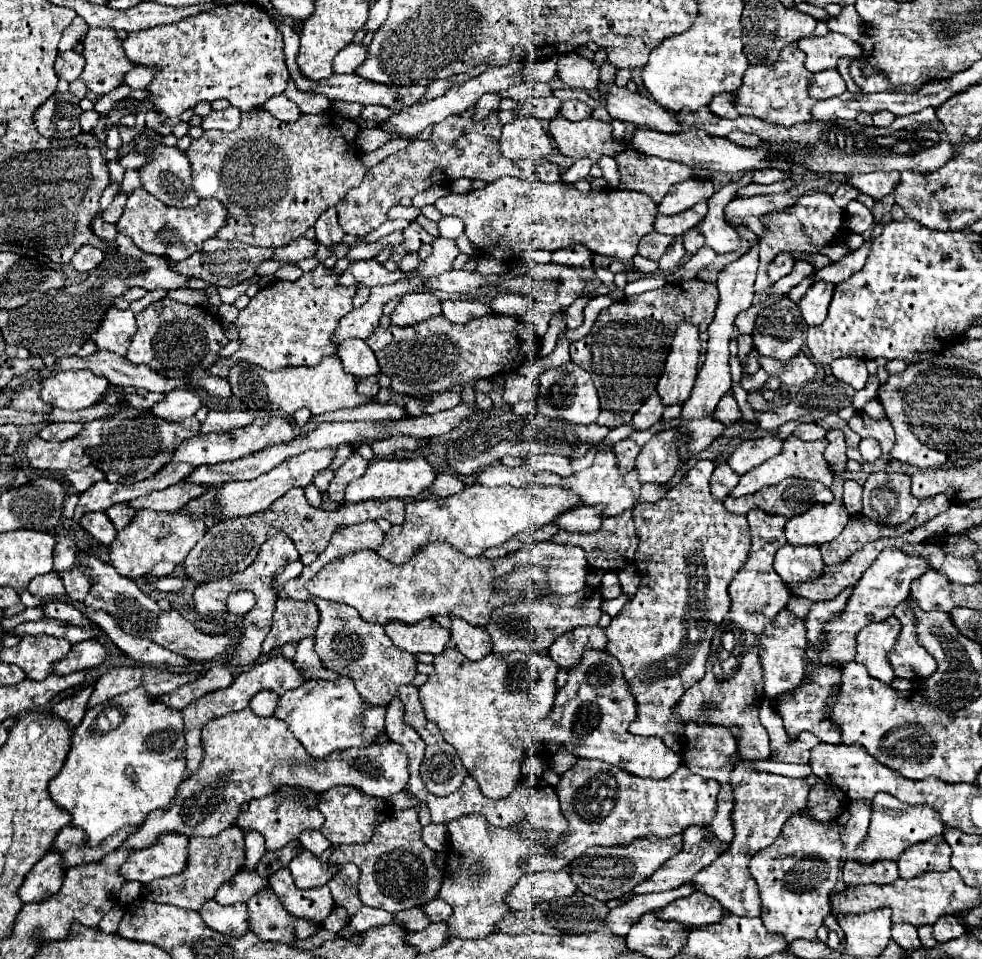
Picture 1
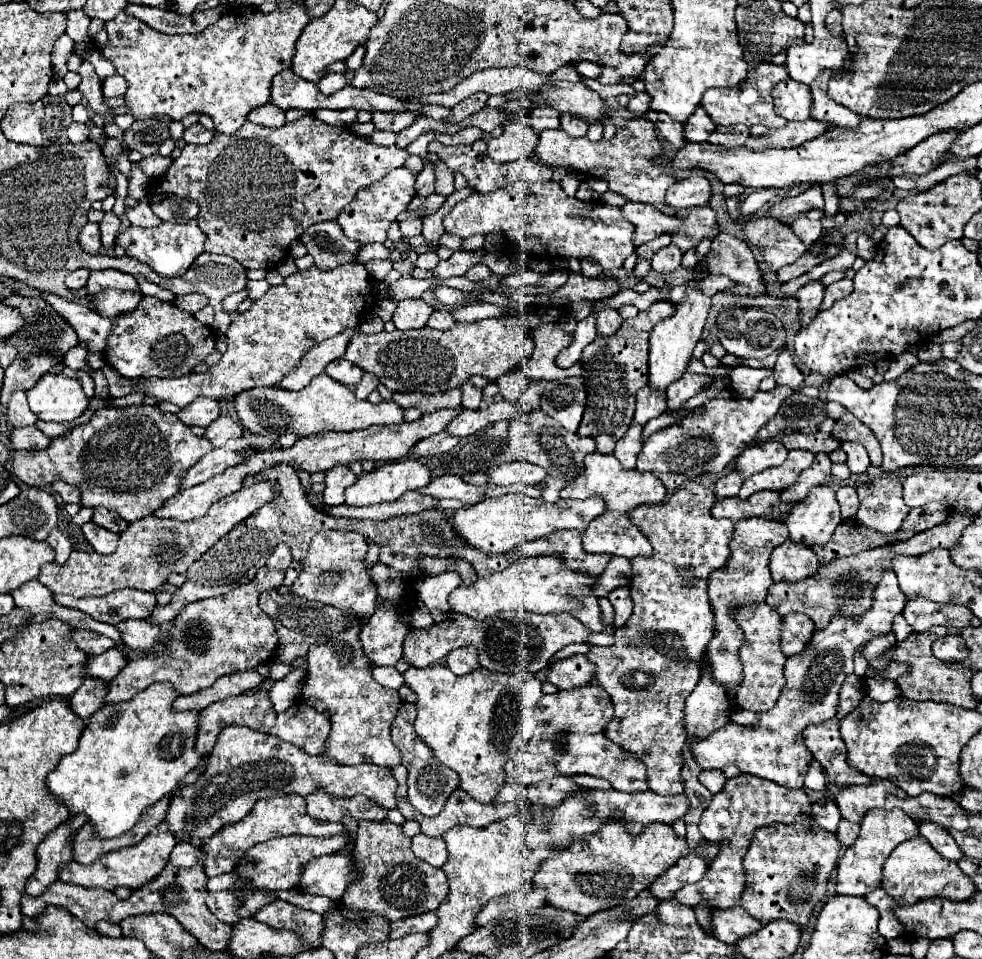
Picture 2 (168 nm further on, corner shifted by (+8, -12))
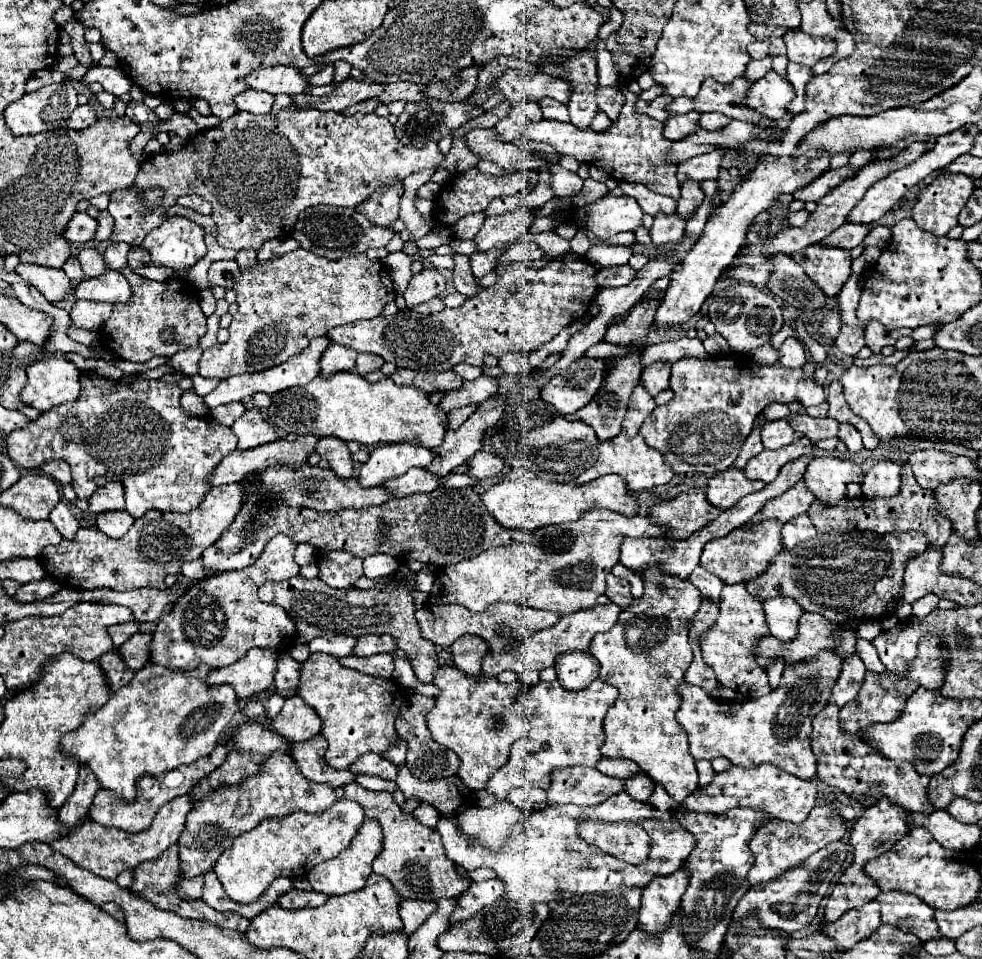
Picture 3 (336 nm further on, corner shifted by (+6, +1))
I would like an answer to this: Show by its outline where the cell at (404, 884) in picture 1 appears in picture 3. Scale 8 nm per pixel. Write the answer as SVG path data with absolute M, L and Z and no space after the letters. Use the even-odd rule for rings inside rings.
M358 783L344 787L344 797L362 805L366 817L374 819L382 827L382 851L372 863L372 871L386 877L402 899L438 901L442 897L458 897L470 887L470 879L462 879L456 873L456 865L446 857L436 829L420 825L410 813L404 813L392 793L368 791Z

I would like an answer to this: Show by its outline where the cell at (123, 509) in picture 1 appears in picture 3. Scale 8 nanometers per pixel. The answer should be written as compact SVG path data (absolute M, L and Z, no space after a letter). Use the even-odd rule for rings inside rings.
M106 483L104 487L96 489L90 497L92 513L104 513L104 511L120 511L124 509L124 495L120 483Z

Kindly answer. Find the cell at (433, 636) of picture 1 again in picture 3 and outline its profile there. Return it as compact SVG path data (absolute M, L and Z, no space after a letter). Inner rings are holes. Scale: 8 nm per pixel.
M428 603L416 611L416 621L420 625L422 637L432 641L434 645L448 647L458 637L470 633L470 635L482 637L488 643L492 653L506 653L504 647L508 645L512 645L512 649L518 649L524 643L524 639L530 639L534 633L556 625L558 619L560 619L560 613L532 609L518 603L492 603L482 613L472 613L462 605L436 605L436 603Z

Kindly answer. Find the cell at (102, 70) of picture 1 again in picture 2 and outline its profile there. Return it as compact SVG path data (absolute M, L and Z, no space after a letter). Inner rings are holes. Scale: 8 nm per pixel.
M94 50L94 52L92 52L90 56L86 56L84 60L86 60L86 62L90 62L90 64L94 66L94 70L96 70L96 74L98 74L98 78L100 78L100 80L106 80L108 76L116 74L114 64L112 64L110 60L104 60L104 58L100 56L100 50Z

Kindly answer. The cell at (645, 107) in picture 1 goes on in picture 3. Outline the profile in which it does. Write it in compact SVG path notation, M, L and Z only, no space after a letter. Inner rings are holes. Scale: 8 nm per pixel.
M506 69L502 77L496 81L500 93L504 93L506 101L512 105L526 101L538 101L542 97L552 97L560 103L568 103L572 95L572 83L560 77L552 77L546 73L530 73L520 69Z

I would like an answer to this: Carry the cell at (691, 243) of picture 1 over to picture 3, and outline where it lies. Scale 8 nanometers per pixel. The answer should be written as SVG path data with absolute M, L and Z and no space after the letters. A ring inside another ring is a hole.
M682 183L682 197L678 201L678 217L688 221L694 217L696 209L704 203L704 191L700 183Z

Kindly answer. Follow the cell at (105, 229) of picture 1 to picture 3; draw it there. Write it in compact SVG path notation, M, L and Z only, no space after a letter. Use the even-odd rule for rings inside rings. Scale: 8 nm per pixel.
M76 213L68 223L64 237L72 243L86 243L94 239L96 227L98 227L96 219L92 219L88 213Z

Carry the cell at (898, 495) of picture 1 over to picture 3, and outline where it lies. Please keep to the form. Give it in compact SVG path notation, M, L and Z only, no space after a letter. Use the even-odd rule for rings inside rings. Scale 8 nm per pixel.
M892 461L876 463L862 481L862 493L866 499L876 497L894 497L900 493L902 483L902 467Z

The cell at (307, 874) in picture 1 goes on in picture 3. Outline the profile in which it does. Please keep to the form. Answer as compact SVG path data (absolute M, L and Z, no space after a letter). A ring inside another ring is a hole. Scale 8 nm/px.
M364 819L360 831L356 833L356 839L352 839L350 847L346 847L340 855L334 859L328 859L308 873L308 881L312 883L314 891L320 891L324 895L338 895L338 893L348 893L348 891L360 891L366 885L366 879L372 873L372 861L380 853L382 847L382 829L374 819Z

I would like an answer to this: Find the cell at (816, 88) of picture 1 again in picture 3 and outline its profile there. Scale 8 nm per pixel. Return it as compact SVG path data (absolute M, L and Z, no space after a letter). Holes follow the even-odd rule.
M768 71L762 79L758 79L748 91L748 107L760 111L762 115L770 119L780 119L780 121L790 121L794 115L788 113L788 105L794 99L794 87L792 83L784 77L778 75L776 71Z

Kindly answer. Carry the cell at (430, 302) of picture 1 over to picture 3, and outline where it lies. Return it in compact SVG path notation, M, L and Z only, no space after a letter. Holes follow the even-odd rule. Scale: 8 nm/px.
M424 269L420 273L416 273L410 279L408 289L404 291L404 299L406 299L406 307L414 309L420 303L426 303L434 297L440 297L444 293L444 277L434 269Z

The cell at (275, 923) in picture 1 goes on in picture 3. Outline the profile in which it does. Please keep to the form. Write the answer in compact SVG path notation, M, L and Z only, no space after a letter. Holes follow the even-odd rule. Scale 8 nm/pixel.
M292 889L284 895L280 895L278 905L284 909L304 909L304 907L320 907L324 905L328 899L328 895L316 893L316 891L300 891L300 889Z

